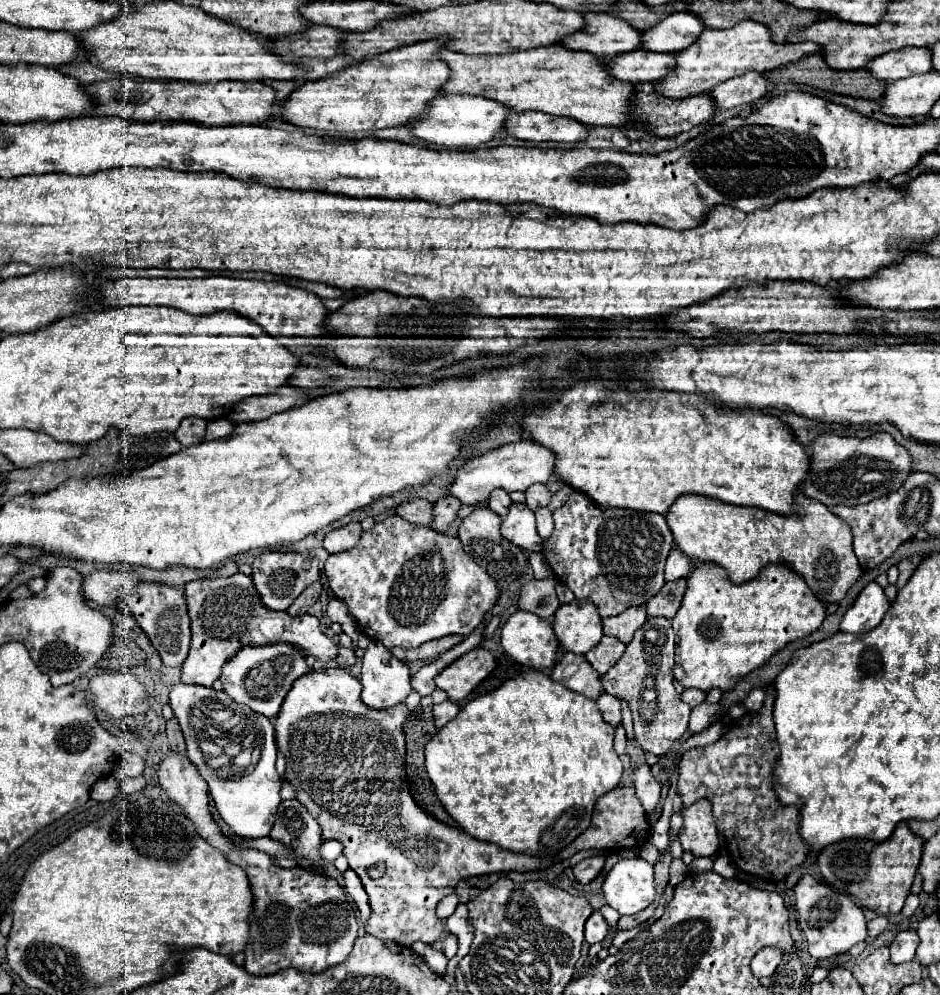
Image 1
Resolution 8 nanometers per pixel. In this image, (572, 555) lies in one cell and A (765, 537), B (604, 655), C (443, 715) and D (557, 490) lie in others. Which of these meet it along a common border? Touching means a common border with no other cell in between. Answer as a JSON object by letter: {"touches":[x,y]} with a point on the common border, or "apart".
{"A":{"touches":[670,530]},"B":"apart","C":"apart","D":{"touches":[565,502]}}

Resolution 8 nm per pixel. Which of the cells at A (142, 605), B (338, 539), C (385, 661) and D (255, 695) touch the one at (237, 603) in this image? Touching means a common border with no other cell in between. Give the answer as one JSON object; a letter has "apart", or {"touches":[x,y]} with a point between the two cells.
{"A":{"touches":[189,626]},"B":"apart","C":"apart","D":{"touches":[263,645]}}

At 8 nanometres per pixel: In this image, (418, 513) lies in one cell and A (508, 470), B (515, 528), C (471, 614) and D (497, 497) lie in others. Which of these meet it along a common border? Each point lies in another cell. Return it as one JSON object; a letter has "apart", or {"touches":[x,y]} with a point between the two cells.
{"A":"apart","B":"apart","C":{"touches":[410,521]},"D":"apart"}

